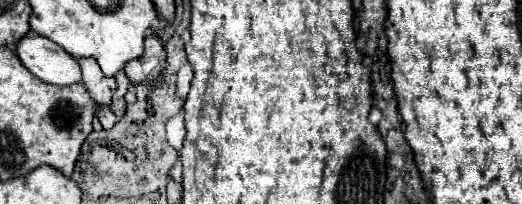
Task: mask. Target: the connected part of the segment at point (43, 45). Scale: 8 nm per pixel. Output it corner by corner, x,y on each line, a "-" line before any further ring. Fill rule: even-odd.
22,37
16,45
16,55
30,73
46,83
72,85
82,79
78,61
46,37

